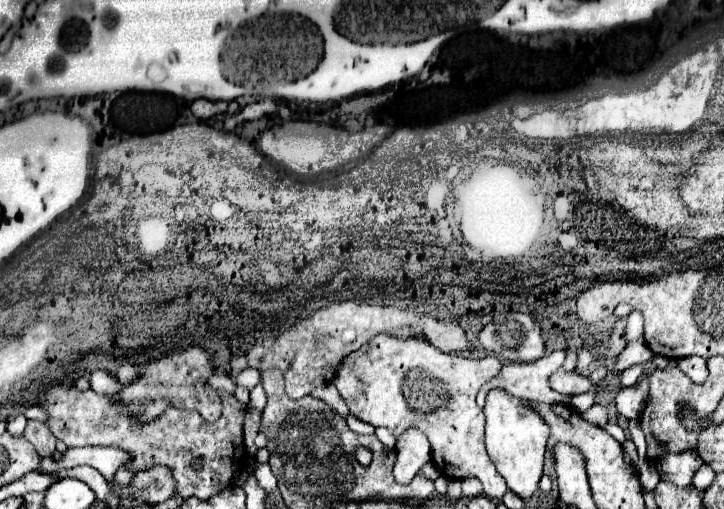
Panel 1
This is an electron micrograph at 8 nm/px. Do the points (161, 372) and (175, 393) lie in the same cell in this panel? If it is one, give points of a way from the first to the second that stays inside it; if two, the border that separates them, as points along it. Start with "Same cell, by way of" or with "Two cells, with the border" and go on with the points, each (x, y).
Same cell, by way of (174, 392)

